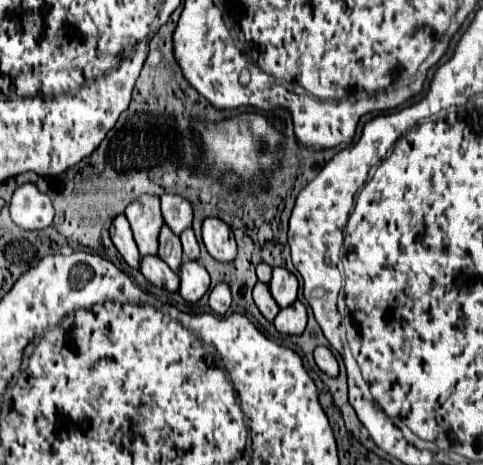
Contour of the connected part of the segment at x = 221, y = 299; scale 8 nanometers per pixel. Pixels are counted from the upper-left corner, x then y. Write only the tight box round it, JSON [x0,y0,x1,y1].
[208,284,232,314]

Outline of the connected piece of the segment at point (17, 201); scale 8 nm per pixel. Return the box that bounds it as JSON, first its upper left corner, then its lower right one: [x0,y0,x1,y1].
[10,182,54,230]

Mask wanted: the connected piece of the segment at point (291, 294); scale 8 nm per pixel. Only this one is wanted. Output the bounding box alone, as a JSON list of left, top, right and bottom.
[270,266,298,308]

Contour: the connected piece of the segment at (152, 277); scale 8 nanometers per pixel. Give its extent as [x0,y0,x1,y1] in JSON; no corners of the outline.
[140,256,178,292]

